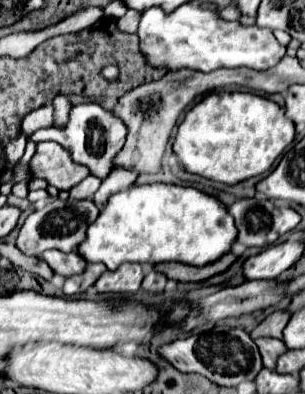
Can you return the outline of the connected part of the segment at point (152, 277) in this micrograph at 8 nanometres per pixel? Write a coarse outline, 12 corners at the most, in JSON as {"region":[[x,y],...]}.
{"region":[[148,272],[142,288],[148,292],[162,292],[166,276]]}

